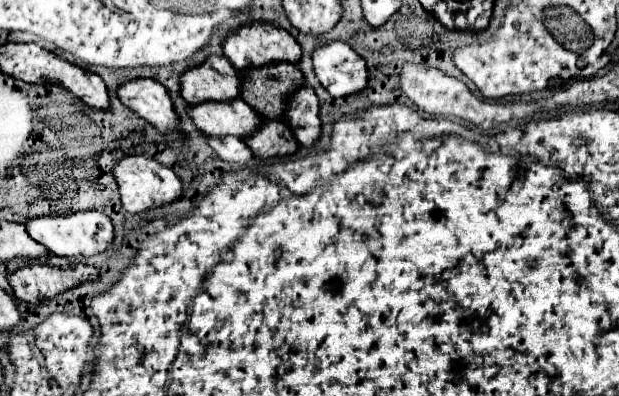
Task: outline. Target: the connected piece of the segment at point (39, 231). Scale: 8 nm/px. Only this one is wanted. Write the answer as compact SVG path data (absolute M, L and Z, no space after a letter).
M77 211L71 215L41 215L25 223L29 235L47 247L47 251L61 257L91 257L103 253L113 243L111 219L99 211Z

